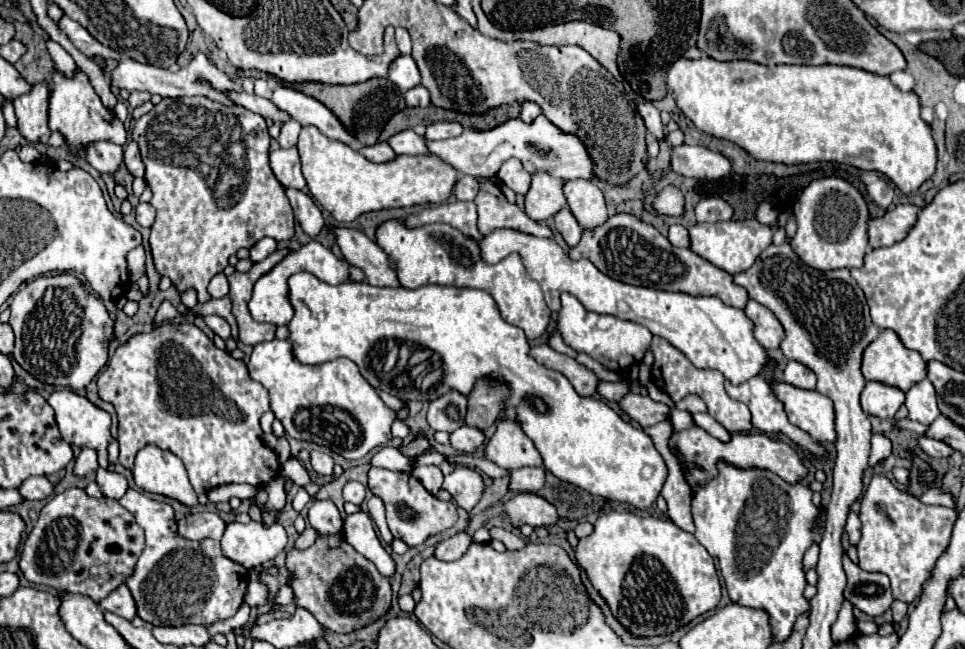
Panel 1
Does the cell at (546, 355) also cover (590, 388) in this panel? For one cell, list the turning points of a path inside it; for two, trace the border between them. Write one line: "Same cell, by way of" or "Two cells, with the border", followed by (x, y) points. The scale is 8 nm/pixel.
Same cell, by way of (591, 384)

